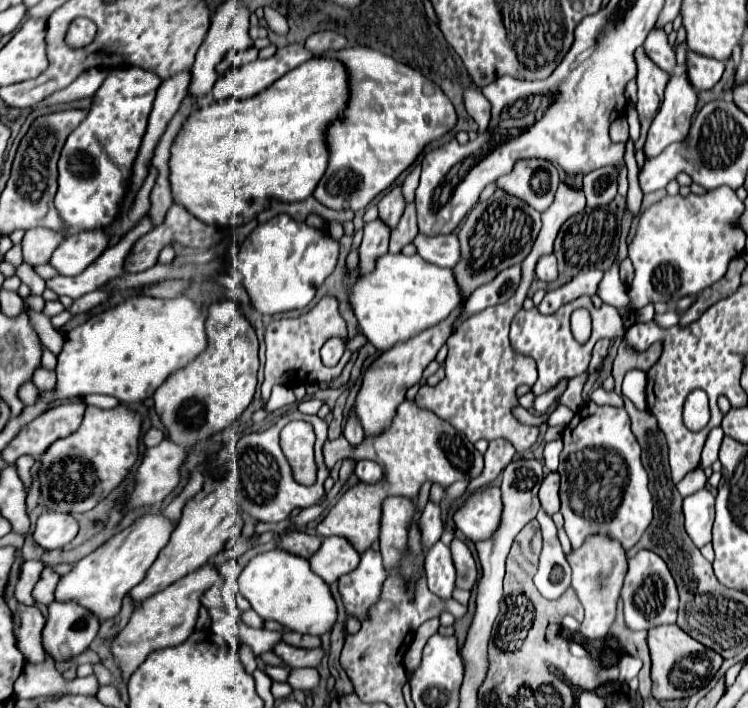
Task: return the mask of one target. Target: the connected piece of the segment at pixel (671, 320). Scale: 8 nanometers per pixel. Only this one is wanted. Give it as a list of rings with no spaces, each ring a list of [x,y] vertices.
[[[668,310],[668,312],[664,312],[664,314],[654,314],[654,322],[656,322],[658,326],[662,326],[662,328],[670,328],[670,326],[678,324],[678,312]]]

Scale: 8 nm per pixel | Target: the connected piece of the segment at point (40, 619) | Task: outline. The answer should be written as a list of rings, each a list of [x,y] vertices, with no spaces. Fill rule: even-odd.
[[[16,550],[16,560],[10,570],[10,584],[6,588],[6,602],[14,614],[14,634],[16,634],[16,644],[24,658],[28,662],[42,662],[44,660],[44,648],[42,648],[42,628],[44,628],[44,616],[38,610],[38,606],[24,606],[18,604],[14,590],[18,584],[18,576],[22,570],[22,550]]]

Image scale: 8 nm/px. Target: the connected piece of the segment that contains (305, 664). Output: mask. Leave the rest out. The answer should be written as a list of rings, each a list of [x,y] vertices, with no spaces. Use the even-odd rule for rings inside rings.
[[[280,642],[274,648],[274,654],[278,654],[290,668],[318,668],[326,652],[322,648],[314,650],[304,650],[304,648],[294,648],[286,642]]]

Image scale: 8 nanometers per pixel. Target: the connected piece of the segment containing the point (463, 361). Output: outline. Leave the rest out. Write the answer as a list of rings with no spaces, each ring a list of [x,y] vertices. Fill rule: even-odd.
[[[560,184],[554,204],[542,214],[542,230],[534,242],[534,248],[530,250],[530,254],[522,262],[522,280],[520,280],[518,290],[514,292],[514,296],[506,304],[490,306],[490,308],[470,316],[466,322],[460,324],[458,330],[454,330],[450,334],[450,338],[446,342],[448,356],[444,362],[446,378],[442,382],[438,382],[436,386],[426,386],[426,384],[420,386],[420,390],[414,398],[418,408],[426,408],[430,412],[436,412],[438,418],[448,420],[456,430],[464,432],[466,438],[472,442],[478,442],[480,438],[486,438],[486,440],[504,438],[518,452],[522,452],[522,450],[528,450],[538,440],[540,428],[522,424],[512,414],[512,410],[518,406],[516,388],[520,384],[534,384],[536,382],[536,376],[538,376],[536,364],[528,356],[516,354],[512,350],[512,344],[508,340],[508,332],[510,332],[512,318],[522,310],[522,302],[528,296],[530,284],[534,280],[534,268],[536,268],[538,260],[544,254],[552,254],[554,240],[558,236],[558,228],[562,228],[562,224],[570,216],[582,212],[584,206],[586,206],[586,198],[582,192],[570,190],[566,184]]]

